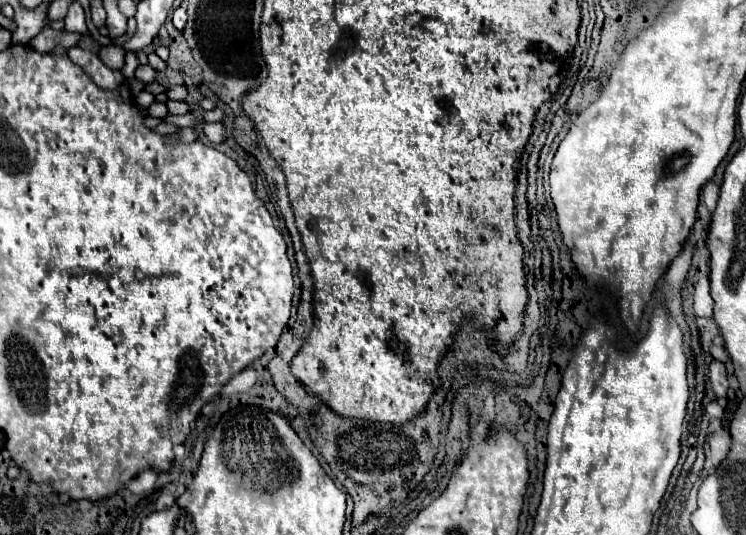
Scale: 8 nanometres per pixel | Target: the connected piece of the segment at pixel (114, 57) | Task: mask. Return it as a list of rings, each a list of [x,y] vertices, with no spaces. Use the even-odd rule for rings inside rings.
[[[119,45],[102,46],[99,51],[101,60],[114,70],[121,70],[125,63],[126,51]]]

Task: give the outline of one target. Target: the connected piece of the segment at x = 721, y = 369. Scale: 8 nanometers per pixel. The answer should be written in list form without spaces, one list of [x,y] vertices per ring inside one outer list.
[[[711,360],[709,364],[709,382],[711,388],[715,392],[717,398],[725,398],[727,396],[727,374],[725,374],[725,366],[719,360]]]

